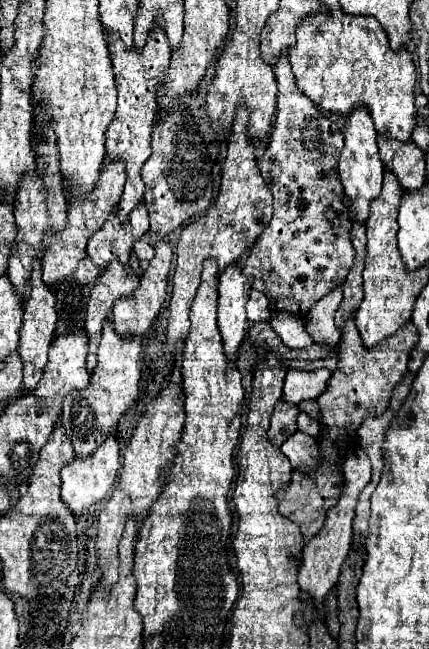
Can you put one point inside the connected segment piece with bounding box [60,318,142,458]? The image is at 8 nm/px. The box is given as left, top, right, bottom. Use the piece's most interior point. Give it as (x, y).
(89, 416)

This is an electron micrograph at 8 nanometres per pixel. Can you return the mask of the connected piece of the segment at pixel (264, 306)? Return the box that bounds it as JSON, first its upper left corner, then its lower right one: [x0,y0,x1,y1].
[246,290,270,320]

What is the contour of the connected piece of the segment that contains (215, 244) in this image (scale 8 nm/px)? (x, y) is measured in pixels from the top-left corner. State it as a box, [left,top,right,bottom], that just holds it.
[166,106,272,356]

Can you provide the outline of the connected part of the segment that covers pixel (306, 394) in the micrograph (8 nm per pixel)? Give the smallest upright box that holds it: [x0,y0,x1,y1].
[284,368,330,404]

